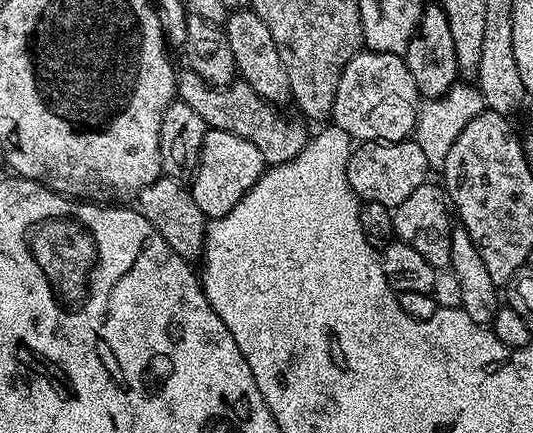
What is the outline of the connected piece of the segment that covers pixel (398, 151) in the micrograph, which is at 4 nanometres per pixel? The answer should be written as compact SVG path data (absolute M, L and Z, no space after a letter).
M414 140L400 142L364 142L356 145L349 156L347 179L353 192L363 202L385 204L389 208L401 204L421 184L428 181L429 167L425 155Z

